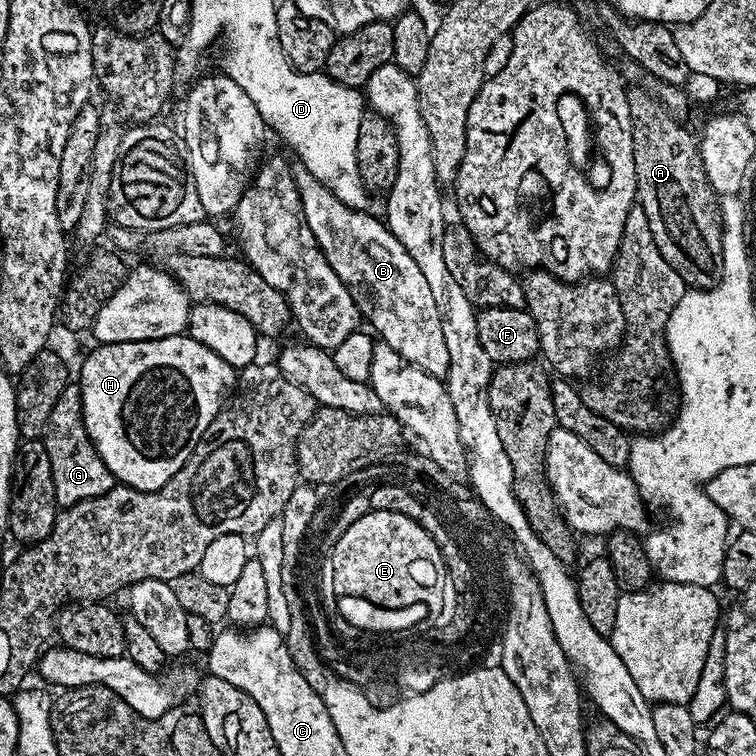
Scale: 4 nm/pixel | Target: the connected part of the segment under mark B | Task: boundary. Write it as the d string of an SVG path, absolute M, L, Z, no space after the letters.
M300 166L297 169L294 181L296 192L300 196L300 214L304 217L306 226L310 226L326 262L330 262L334 274L338 274L338 278L342 278L342 282L350 290L363 319L372 323L371 331L376 331L380 335L379 339L398 352L405 362L418 366L433 376L443 377L448 371L448 351L446 342L440 338L440 311L434 302L434 294L430 294L426 277L422 275L422 270L418 270L414 258L410 258L406 246L402 246L402 242L394 238L383 219L375 220L374 217L367 216L367 211L348 208L321 180L314 178L314 174L310 174L307 168Z

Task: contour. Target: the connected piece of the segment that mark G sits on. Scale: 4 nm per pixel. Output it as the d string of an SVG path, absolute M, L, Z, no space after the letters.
M69 382L62 394L58 394L58 402L54 402L54 410L50 410L50 418L44 427L43 441L46 454L50 454L50 470L54 470L54 494L61 509L86 502L86 498L104 496L111 488L117 487L116 477L106 462L102 462L84 428L84 407L79 383Z

